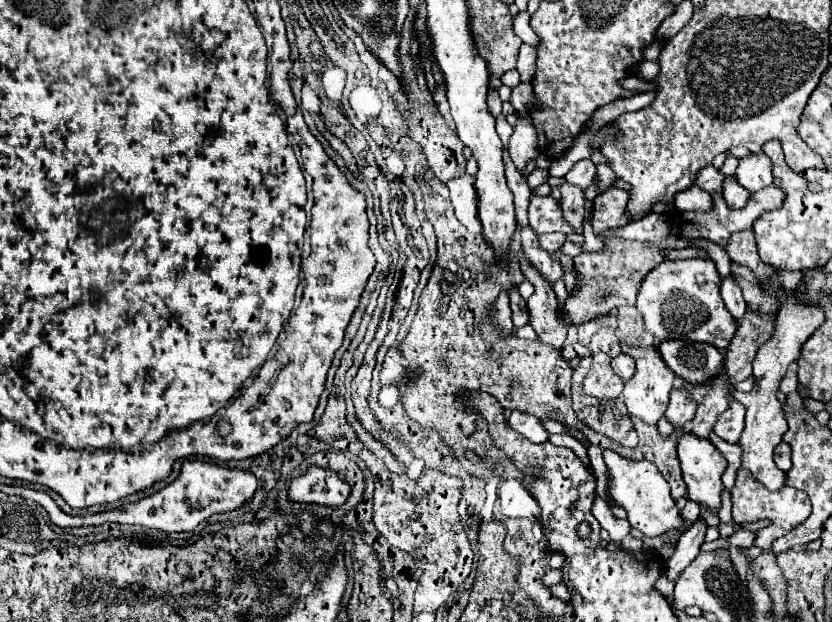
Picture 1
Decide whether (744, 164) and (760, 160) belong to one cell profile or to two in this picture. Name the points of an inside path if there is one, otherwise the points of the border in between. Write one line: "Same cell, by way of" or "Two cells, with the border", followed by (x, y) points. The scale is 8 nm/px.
Same cell, by way of (754, 165)

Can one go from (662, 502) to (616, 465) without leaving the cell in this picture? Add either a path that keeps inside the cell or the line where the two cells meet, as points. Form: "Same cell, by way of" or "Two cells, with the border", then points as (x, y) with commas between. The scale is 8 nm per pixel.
Same cell, by way of (638, 482)

